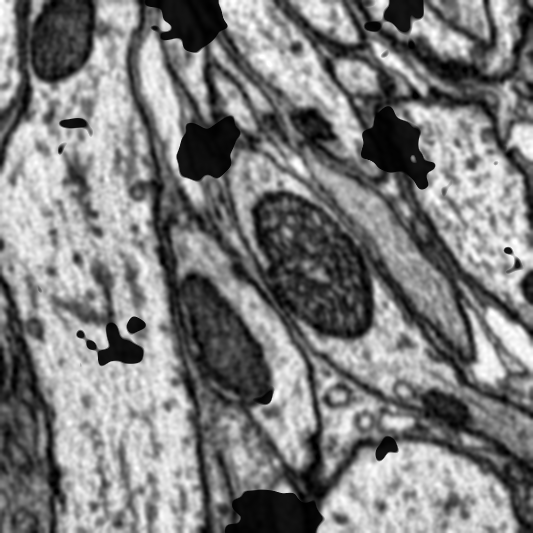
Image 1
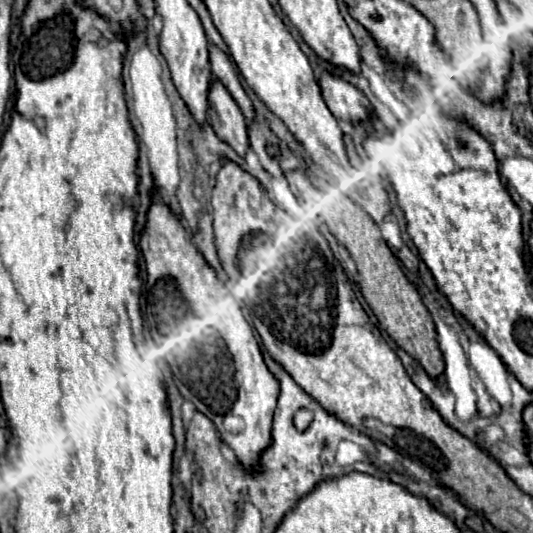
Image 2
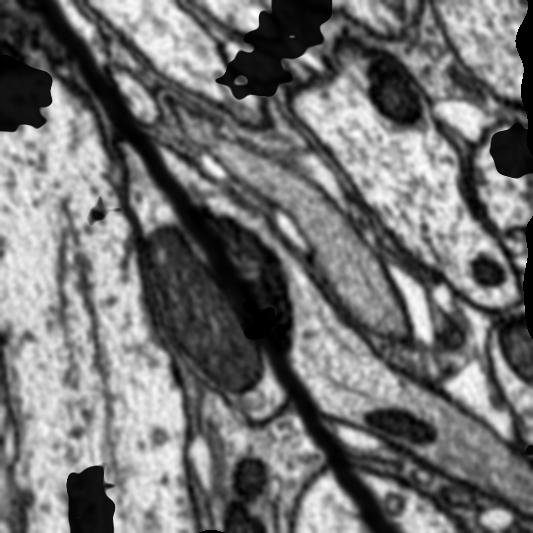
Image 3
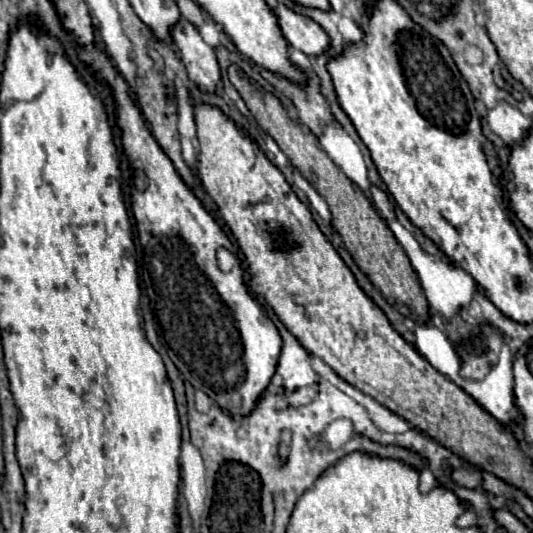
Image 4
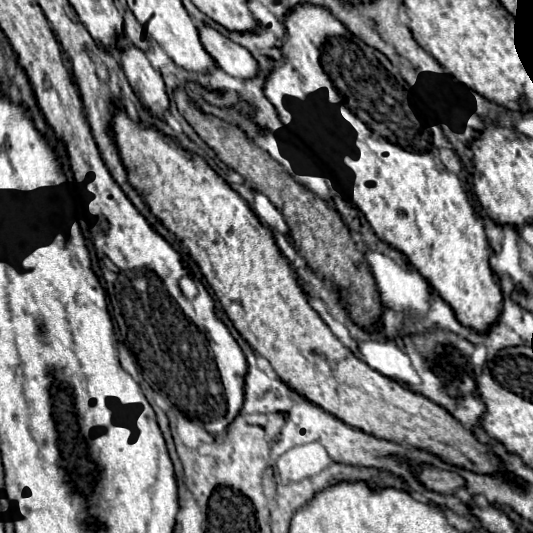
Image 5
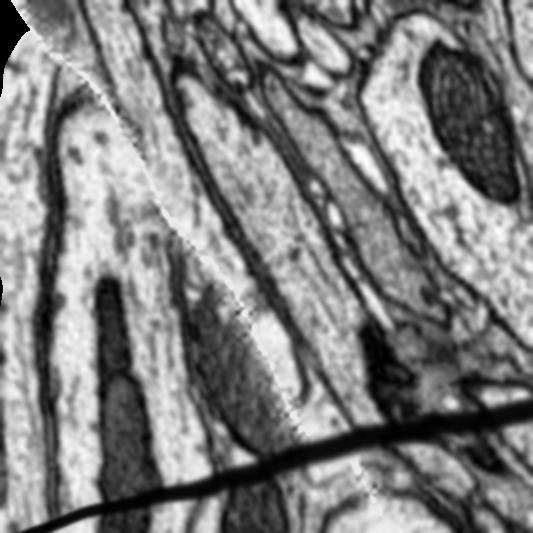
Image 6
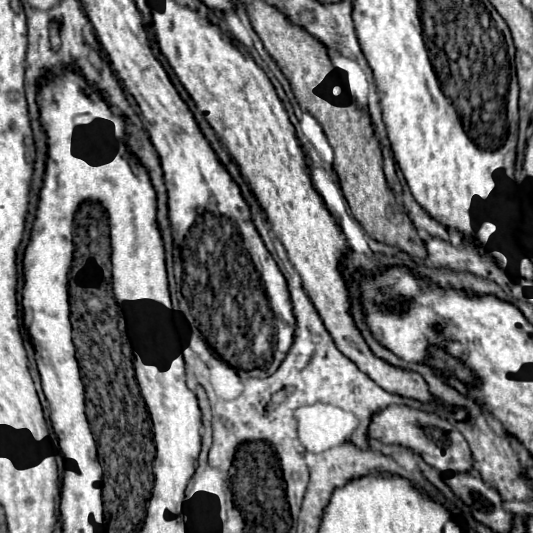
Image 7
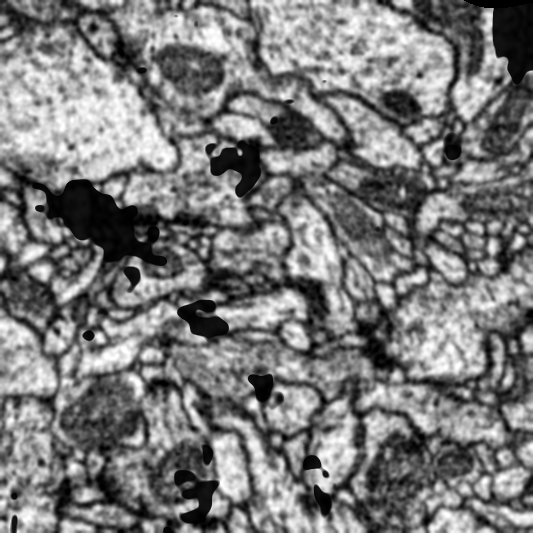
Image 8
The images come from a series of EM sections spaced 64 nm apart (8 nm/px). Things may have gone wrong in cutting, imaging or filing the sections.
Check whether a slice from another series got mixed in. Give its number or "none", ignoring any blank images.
8

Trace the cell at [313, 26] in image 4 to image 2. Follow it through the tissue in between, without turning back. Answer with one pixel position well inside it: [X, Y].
[346, 102]

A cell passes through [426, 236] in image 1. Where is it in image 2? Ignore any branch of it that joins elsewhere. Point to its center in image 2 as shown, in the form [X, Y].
[405, 255]

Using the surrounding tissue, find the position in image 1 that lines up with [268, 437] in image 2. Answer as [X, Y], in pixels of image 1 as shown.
[308, 421]

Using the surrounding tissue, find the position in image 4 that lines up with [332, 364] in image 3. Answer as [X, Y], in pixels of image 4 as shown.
[355, 328]

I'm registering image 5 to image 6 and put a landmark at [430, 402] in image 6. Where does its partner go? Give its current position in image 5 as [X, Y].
[354, 357]

